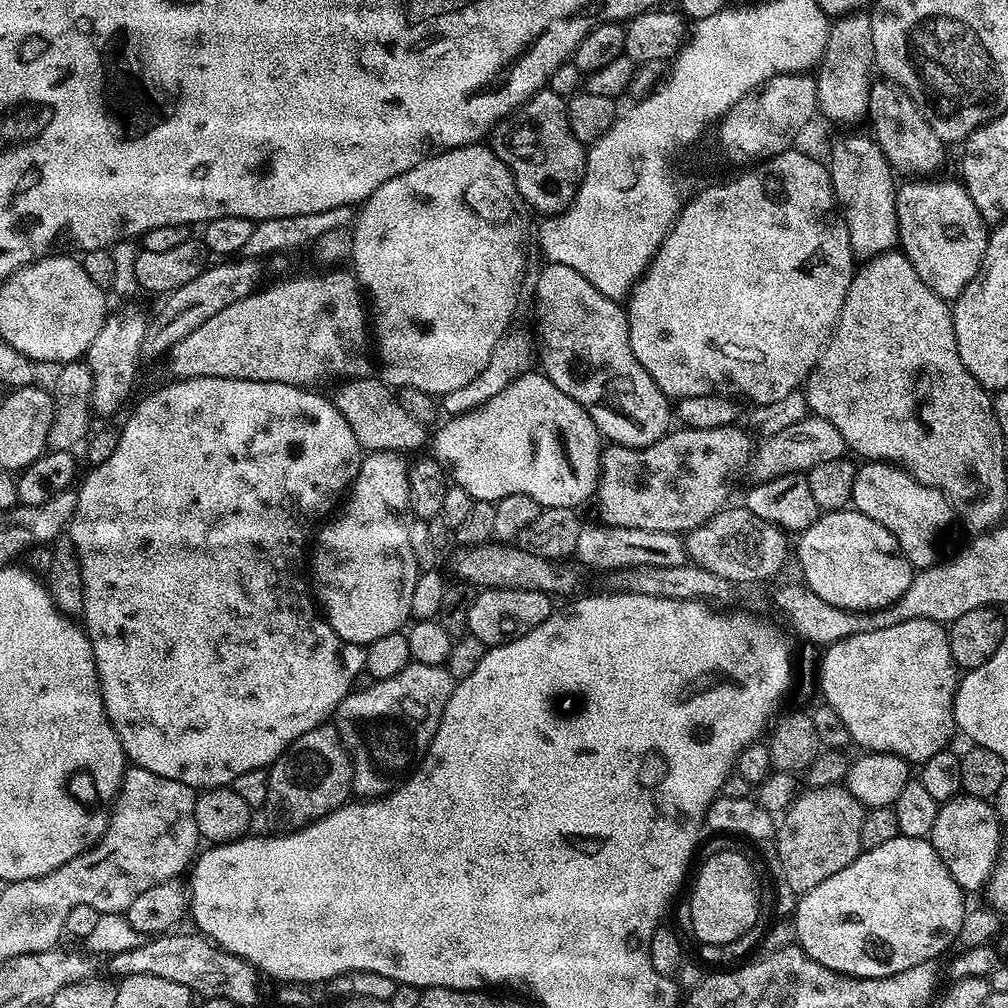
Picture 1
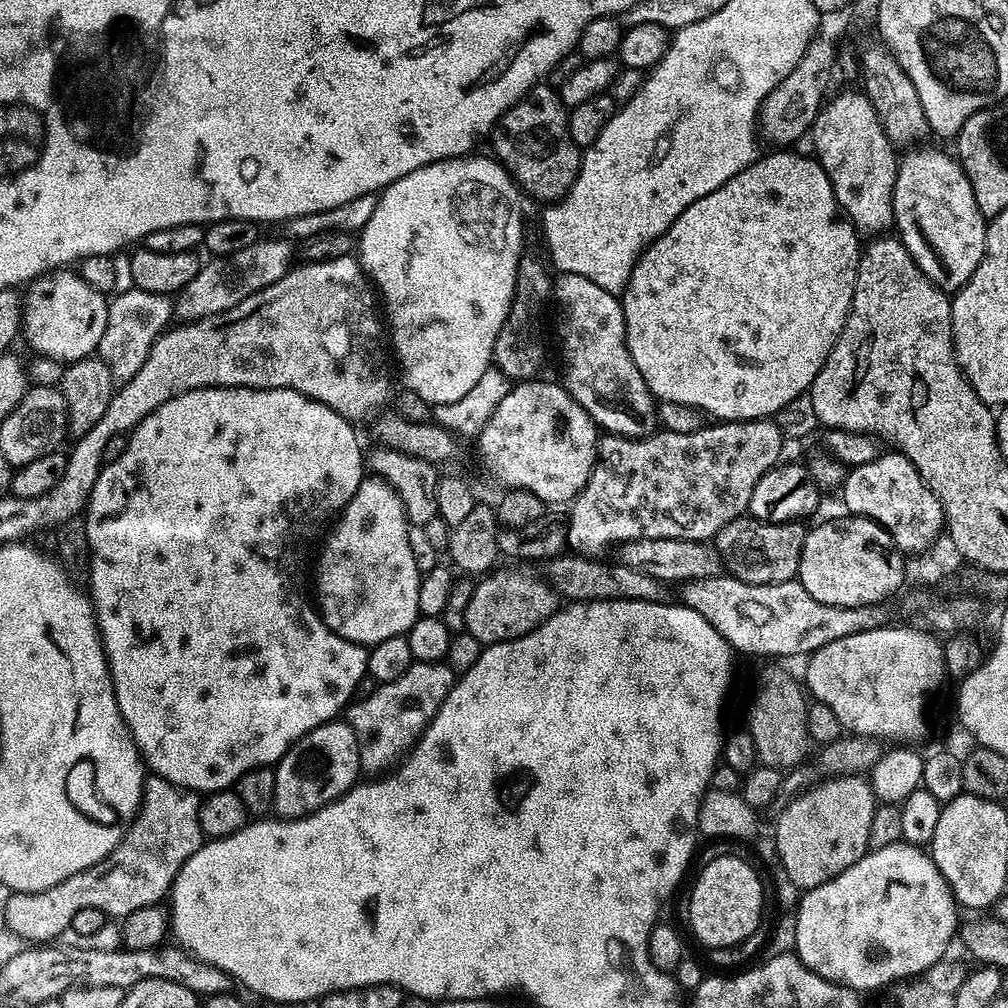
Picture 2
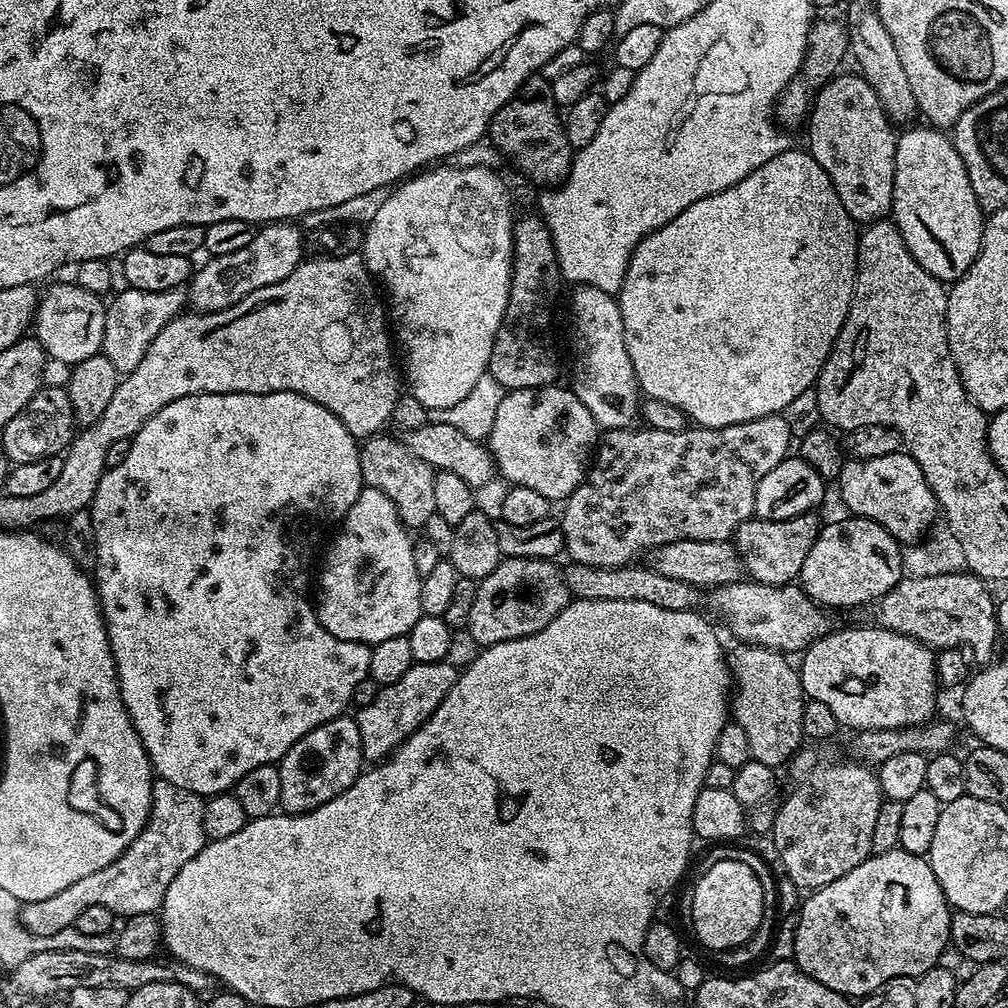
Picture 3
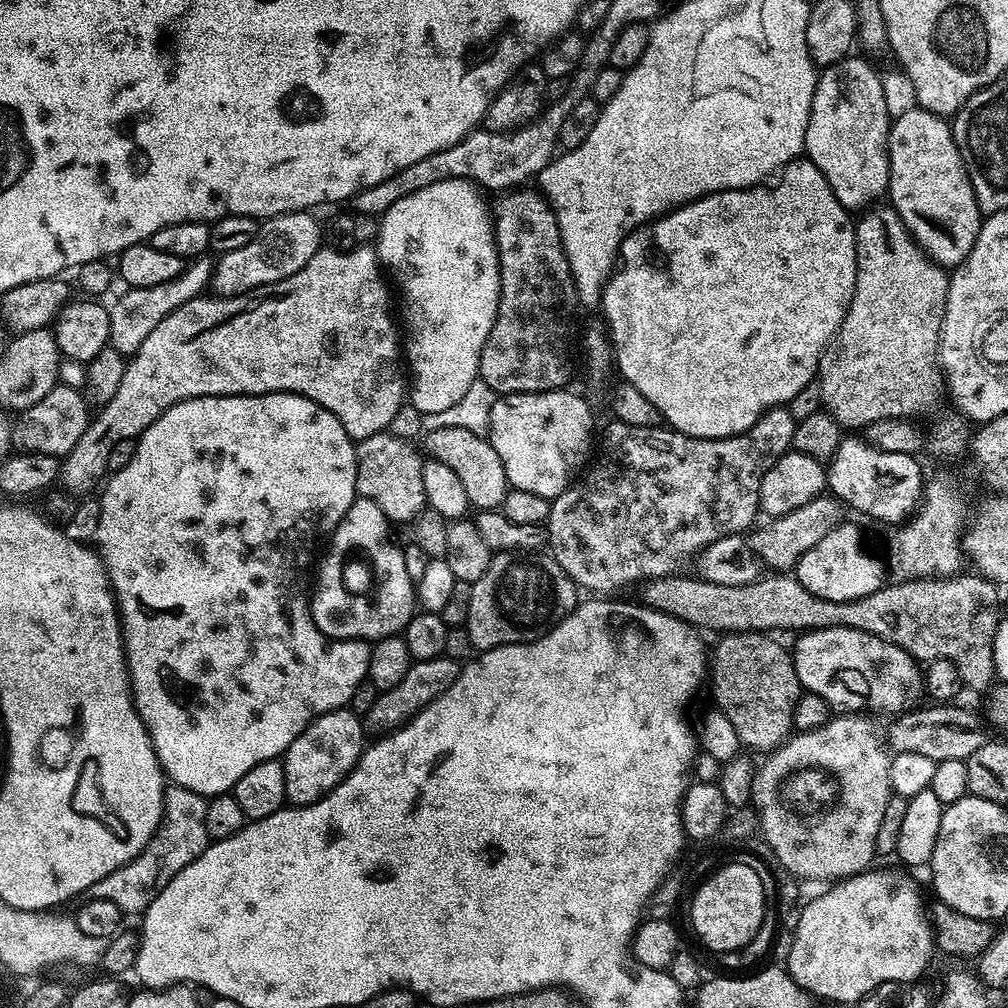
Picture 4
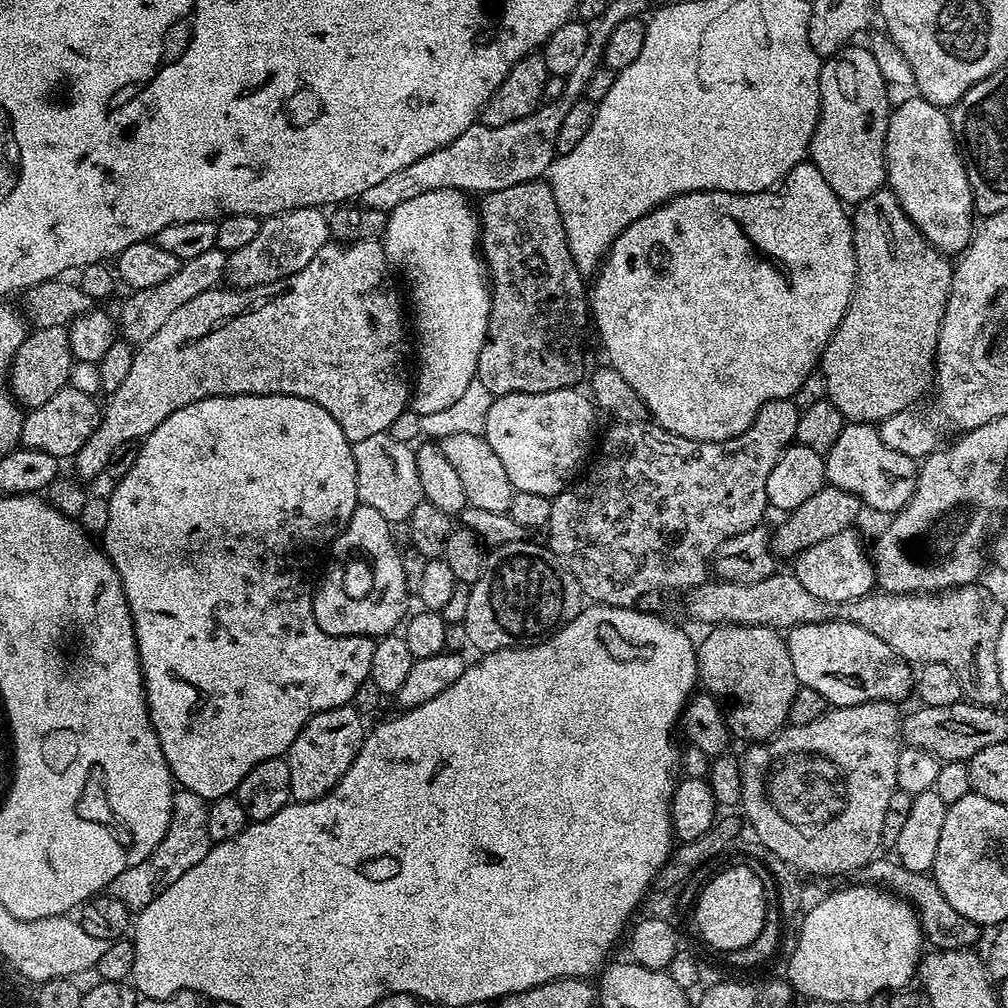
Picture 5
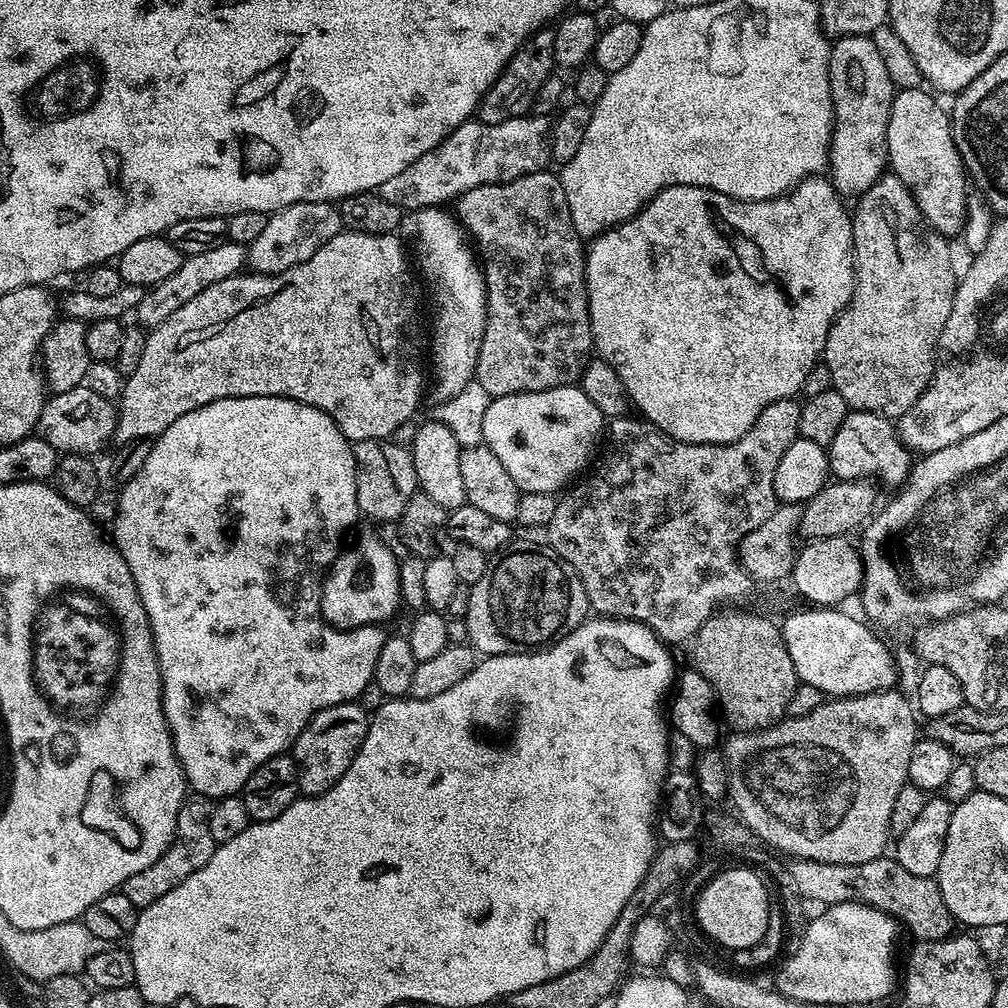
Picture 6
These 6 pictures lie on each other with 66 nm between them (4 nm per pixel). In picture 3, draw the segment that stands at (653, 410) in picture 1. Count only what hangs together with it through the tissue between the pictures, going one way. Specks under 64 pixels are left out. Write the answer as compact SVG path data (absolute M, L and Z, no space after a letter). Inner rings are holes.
M588 285L574 291L572 344L576 347L577 359L572 391L601 429L631 428L641 419L642 393L626 350L619 301L611 293Z

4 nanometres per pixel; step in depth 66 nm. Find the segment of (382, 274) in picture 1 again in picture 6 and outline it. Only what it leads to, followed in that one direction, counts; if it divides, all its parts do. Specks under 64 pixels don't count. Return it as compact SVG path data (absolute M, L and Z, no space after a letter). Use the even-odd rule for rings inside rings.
M443 207L421 208L415 213L416 216L412 220L412 232L416 235L416 260L420 263L420 268L424 271L426 279L432 283L432 300L436 303L436 317L432 320L432 368L430 364L430 372L436 375L436 397L437 401L448 400L454 394L458 394L458 390L462 390L462 386L466 386L475 377L476 363L478 362L478 354L482 350L482 338L484 337L484 327L488 321L488 291L484 286L484 274L481 265L478 263L477 253L474 251L473 245L470 243L469 237L466 235L461 223L451 211L445 210Z

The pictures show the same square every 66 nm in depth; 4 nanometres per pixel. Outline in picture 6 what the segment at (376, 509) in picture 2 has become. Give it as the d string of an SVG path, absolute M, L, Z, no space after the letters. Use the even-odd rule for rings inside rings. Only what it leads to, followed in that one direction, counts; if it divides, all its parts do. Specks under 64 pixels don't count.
M364 532L356 540L352 549L341 551L332 567L328 569L320 593L320 614L327 624L335 628L361 628L367 624L383 625L401 607L400 587L398 586L398 556L395 556L372 532Z

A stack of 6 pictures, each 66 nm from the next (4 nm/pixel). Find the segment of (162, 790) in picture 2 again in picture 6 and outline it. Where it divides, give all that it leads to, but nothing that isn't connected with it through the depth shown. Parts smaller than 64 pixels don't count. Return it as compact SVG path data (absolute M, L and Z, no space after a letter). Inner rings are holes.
M189 795L178 814L176 837L172 845L164 851L162 858L158 858L158 862L154 862L146 870L134 874L134 878L130 878L124 883L122 892L126 898L130 898L130 902L137 910L158 902L158 898L162 898L162 894L170 894L170 890L174 890L174 886L186 882L186 878L190 878L190 874L202 870L202 866L206 866L206 862L210 862L210 858L216 853L218 847L215 838L210 834L212 805L213 801L207 796Z

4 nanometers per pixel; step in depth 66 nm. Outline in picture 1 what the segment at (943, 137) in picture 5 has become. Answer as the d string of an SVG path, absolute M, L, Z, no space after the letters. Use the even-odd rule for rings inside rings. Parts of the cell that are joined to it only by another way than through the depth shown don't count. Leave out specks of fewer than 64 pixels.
M912 178L896 189L899 247L918 270L922 282L944 300L952 302L978 274L988 245L989 225L978 214L959 179Z

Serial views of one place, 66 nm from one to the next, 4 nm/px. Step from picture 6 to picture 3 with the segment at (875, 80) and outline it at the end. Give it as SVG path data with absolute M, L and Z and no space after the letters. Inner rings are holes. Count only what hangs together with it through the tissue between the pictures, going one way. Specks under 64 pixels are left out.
M859 74L844 75L833 76L815 93L806 121L806 148L811 152L814 162L826 170L842 206L853 221L882 220L892 210L897 133L870 82L866 82Z

